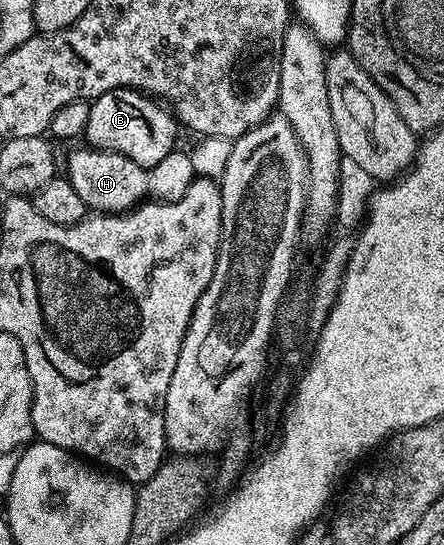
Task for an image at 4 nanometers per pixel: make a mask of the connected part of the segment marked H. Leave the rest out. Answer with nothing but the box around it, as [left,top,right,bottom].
[64,146,196,213]

